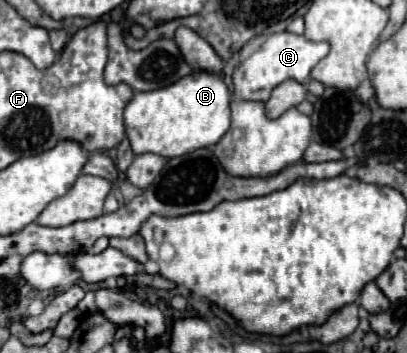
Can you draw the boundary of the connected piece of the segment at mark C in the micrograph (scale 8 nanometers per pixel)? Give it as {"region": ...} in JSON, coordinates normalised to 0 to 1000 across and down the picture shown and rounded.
{"region":[[[676,91],[661,96],[656,113],[607,164],[597,170],[577,204],[572,204],[572,244],[577,244],[577,272],[597,283],[641,283],[651,289],[666,266],[666,255],[695,232],[695,227],[730,227],[740,238],[754,232],[764,193],[799,164],[808,147],[803,119],[764,119],[749,102],[730,102],[715,91]]]}

